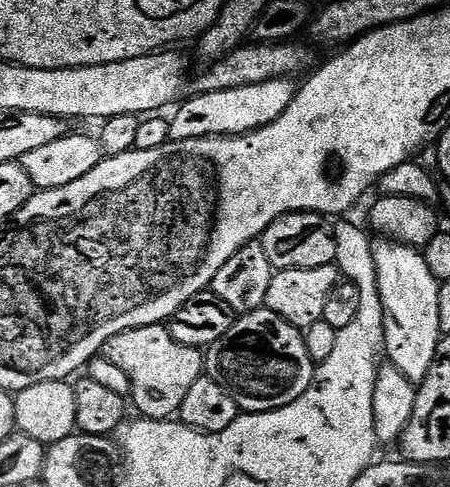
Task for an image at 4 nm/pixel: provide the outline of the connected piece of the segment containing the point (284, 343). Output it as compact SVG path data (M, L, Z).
M266 307L242 314L217 343L205 349L206 376L221 383L243 413L264 413L293 403L315 380L316 368L300 329Z

